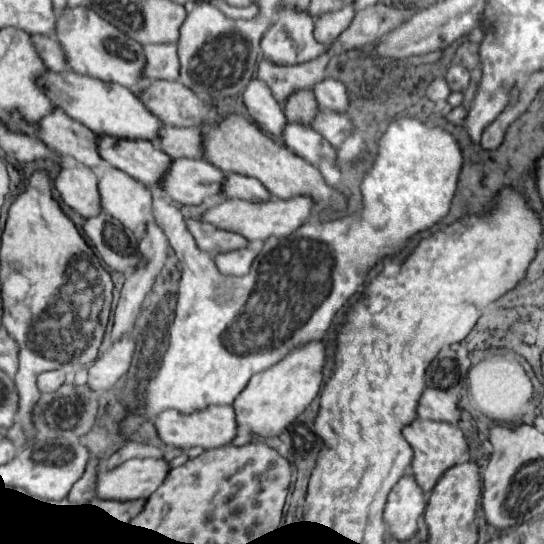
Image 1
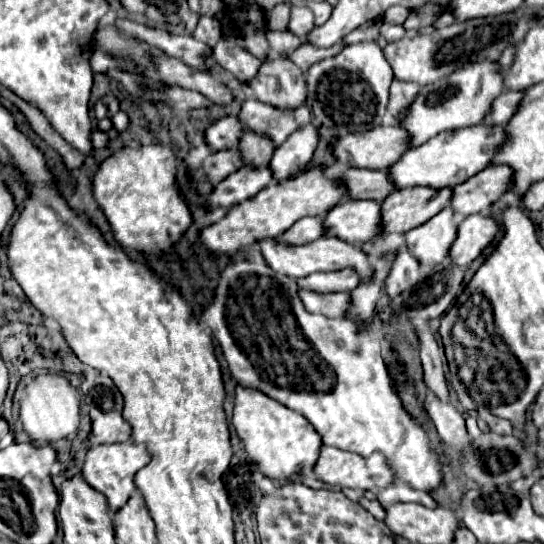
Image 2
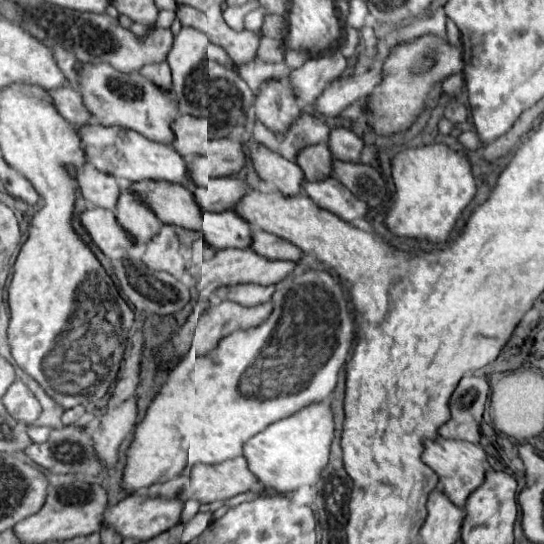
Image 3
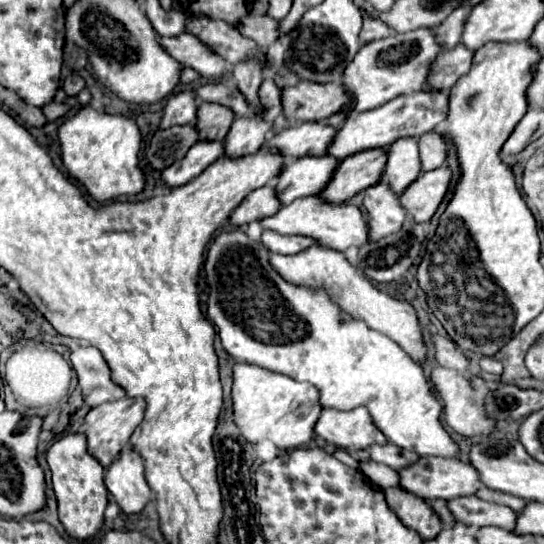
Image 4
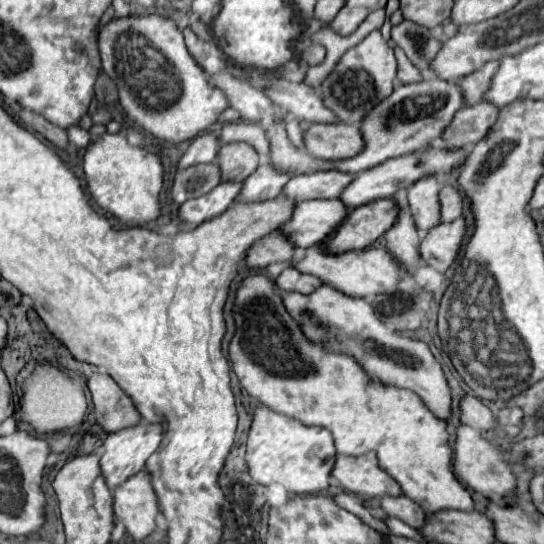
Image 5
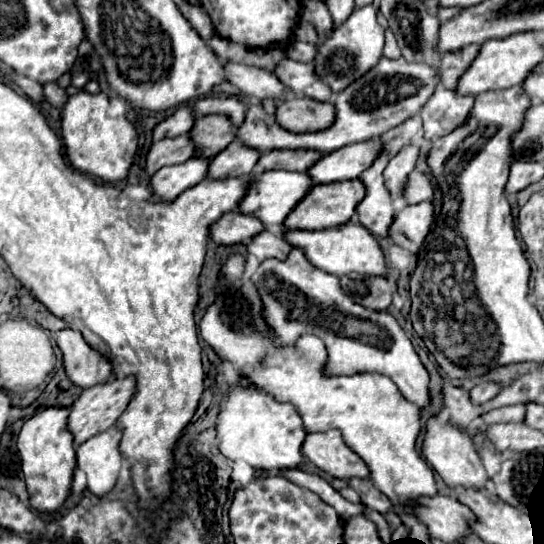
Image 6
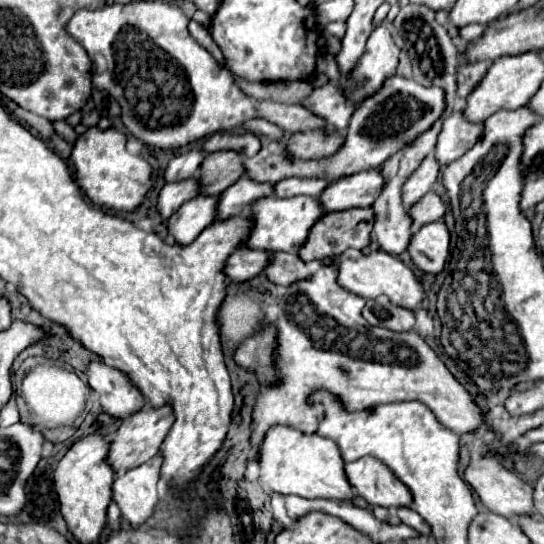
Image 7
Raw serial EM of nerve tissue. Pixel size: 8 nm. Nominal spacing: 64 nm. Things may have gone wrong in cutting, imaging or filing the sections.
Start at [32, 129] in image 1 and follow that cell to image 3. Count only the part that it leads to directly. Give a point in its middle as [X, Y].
[101, 190]

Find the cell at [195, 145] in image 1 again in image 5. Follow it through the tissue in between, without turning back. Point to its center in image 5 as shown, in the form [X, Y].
[328, 184]

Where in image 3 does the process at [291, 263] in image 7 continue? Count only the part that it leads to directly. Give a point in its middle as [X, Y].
[251, 295]

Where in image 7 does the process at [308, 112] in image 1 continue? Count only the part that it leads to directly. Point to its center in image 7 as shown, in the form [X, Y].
[219, 171]

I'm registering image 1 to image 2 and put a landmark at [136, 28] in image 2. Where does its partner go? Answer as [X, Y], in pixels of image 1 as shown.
[433, 0]

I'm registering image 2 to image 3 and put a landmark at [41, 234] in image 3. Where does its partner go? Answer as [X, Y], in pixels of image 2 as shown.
[526, 240]

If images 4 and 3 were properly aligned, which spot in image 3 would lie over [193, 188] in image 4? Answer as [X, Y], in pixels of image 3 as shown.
[348, 230]

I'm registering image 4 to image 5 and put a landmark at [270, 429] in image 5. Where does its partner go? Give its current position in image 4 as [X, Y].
[258, 390]

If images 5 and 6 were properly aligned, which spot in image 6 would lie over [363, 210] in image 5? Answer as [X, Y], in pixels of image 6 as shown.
[341, 186]

